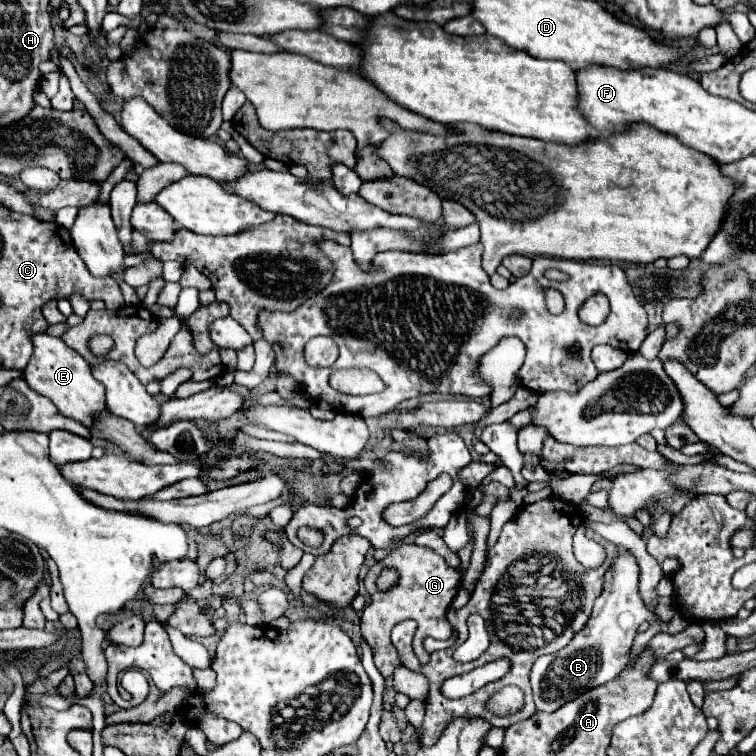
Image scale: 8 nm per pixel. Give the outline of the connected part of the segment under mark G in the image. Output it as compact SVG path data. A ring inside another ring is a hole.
M403 543L403 545L395 547L383 561L377 561L369 569L369 573L365 577L365 589L367 589L369 603L365 605L363 615L361 615L361 635L371 645L375 667L379 669L379 673L383 677L391 677L393 671L401 665L399 653L397 653L395 645L391 643L391 631L393 631L395 623L399 623L403 619L417 621L418 629L412 646L422 665L426 665L430 660L430 655L423 645L423 640L427 635L431 635L435 639L451 637L453 629L451 629L449 621L445 619L445 613L447 613L453 597L457 595L459 585L461 585L461 575L457 569L451 569L447 563L443 563L443 559L439 555L433 555L433 551L429 551L427 547L419 547L415 543ZM383 569L395 569L399 573L399 581L387 591L381 591L375 583Z

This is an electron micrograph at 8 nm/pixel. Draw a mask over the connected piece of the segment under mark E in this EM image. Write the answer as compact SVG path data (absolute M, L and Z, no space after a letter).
M33 333L31 343L33 343L33 355L23 371L23 377L29 383L29 387L49 397L63 415L77 419L85 427L89 427L93 415L105 409L105 387L101 387L101 383L95 381L87 361L77 351L67 347L61 337L51 337L47 333Z

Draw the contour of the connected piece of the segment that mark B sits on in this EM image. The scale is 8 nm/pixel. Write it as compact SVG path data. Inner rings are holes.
M619 547L617 557L603 575L603 591L595 599L593 613L585 627L557 653L541 655L531 669L531 687L537 711L557 711L561 705L577 699L577 695L593 689L601 683L613 681L627 665L629 647L637 633L637 627L647 621L657 623L657 615L645 609L645 603L639 595L639 563L635 555Z

